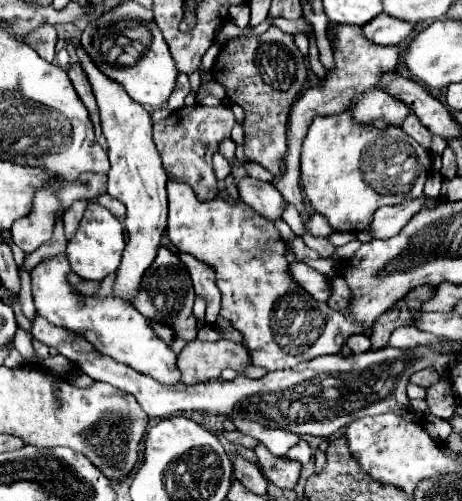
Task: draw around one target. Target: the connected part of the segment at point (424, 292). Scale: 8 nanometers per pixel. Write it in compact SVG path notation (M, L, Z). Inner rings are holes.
M424 285L424 287L420 287L420 289L412 289L412 293L408 293L408 295L404 297L404 303L408 305L408 309L416 311L416 309L420 309L420 305L422 305L430 295L432 295L432 287L430 287L430 285Z

